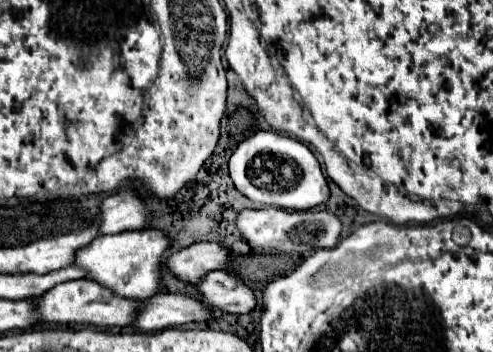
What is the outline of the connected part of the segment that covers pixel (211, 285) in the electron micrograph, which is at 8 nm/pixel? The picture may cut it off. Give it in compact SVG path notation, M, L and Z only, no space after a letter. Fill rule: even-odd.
M213 271L197 285L203 301L227 313L251 313L257 307L253 291L235 275L227 271Z

